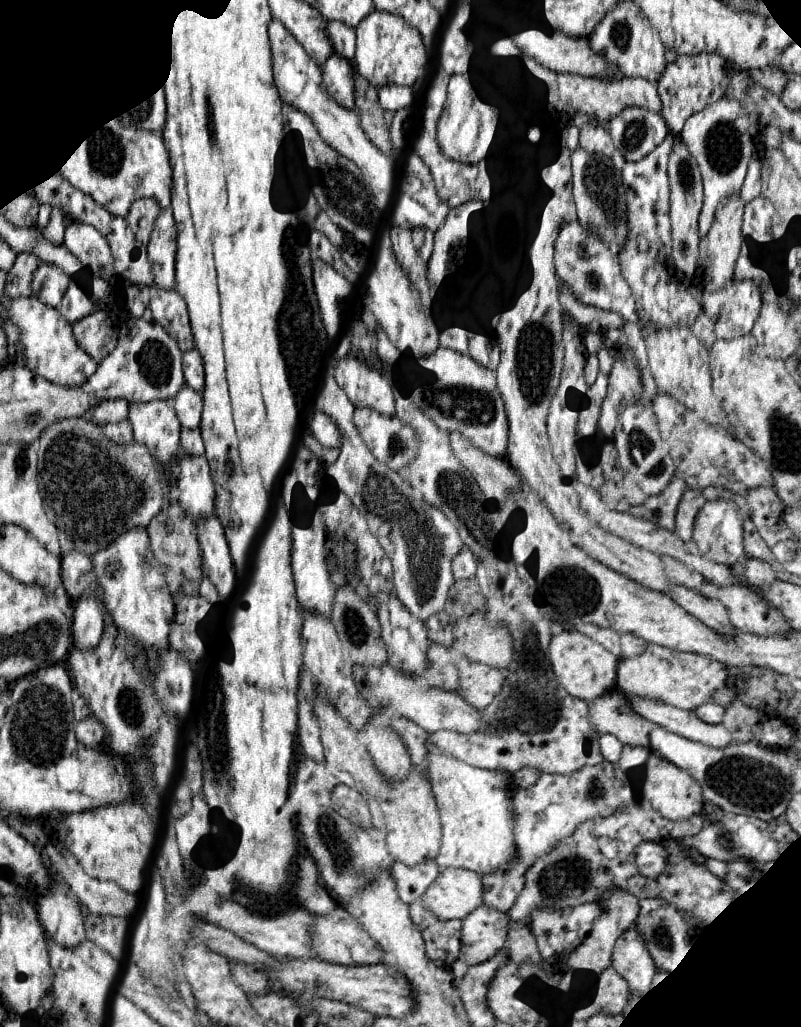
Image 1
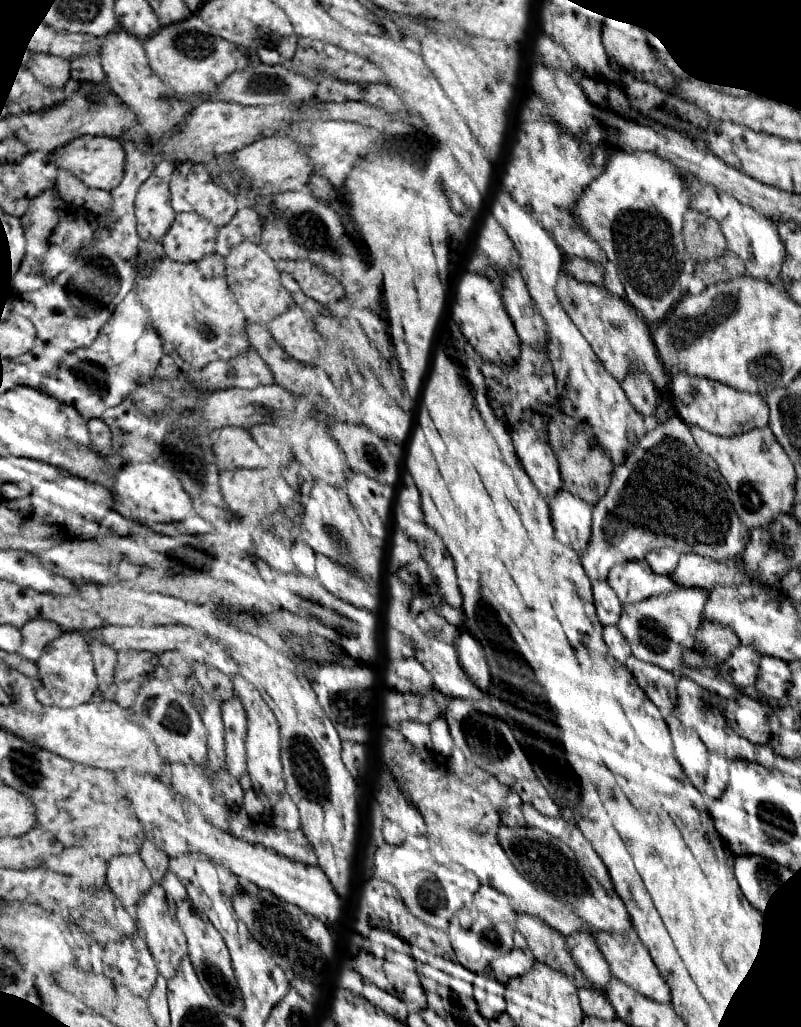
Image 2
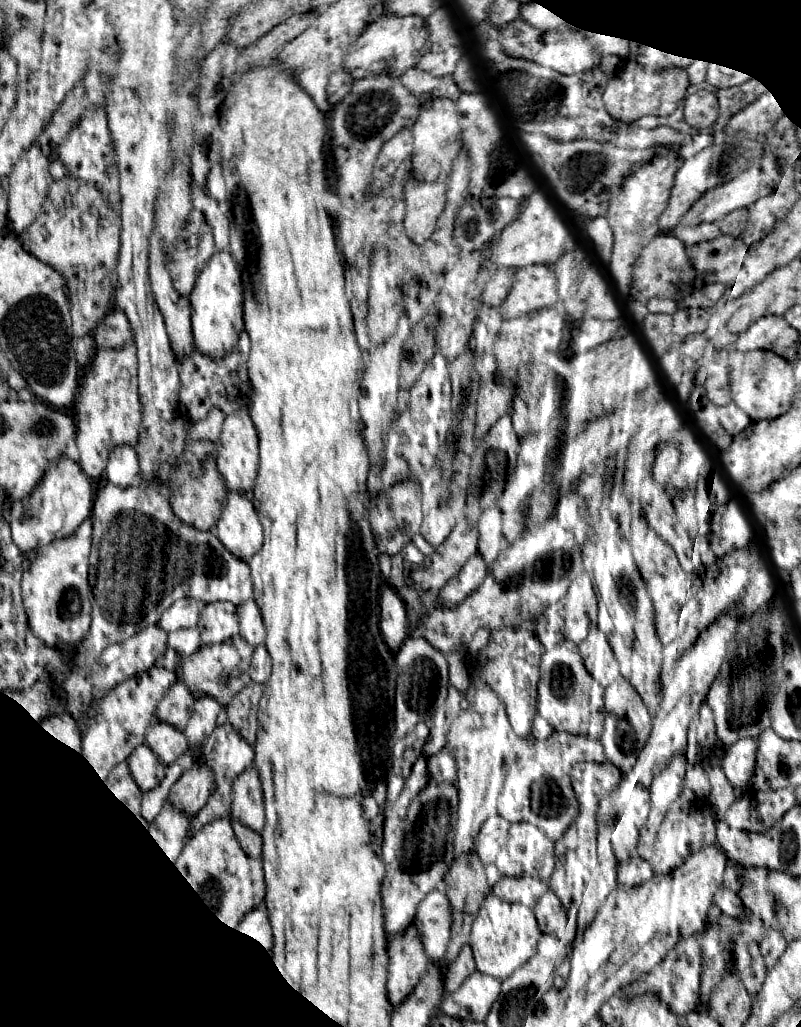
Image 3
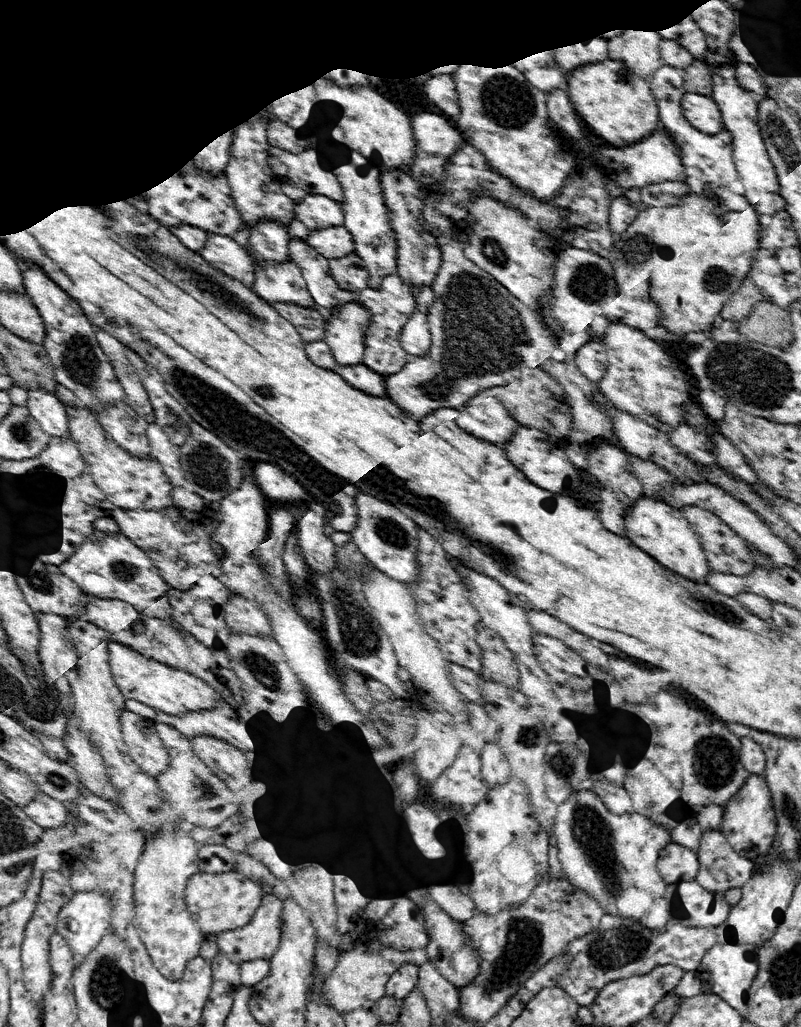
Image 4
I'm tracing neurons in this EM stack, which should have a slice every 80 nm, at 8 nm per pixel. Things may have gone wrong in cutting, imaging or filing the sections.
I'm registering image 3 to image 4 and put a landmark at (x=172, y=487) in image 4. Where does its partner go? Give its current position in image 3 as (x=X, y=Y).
(x=462, y=699)

